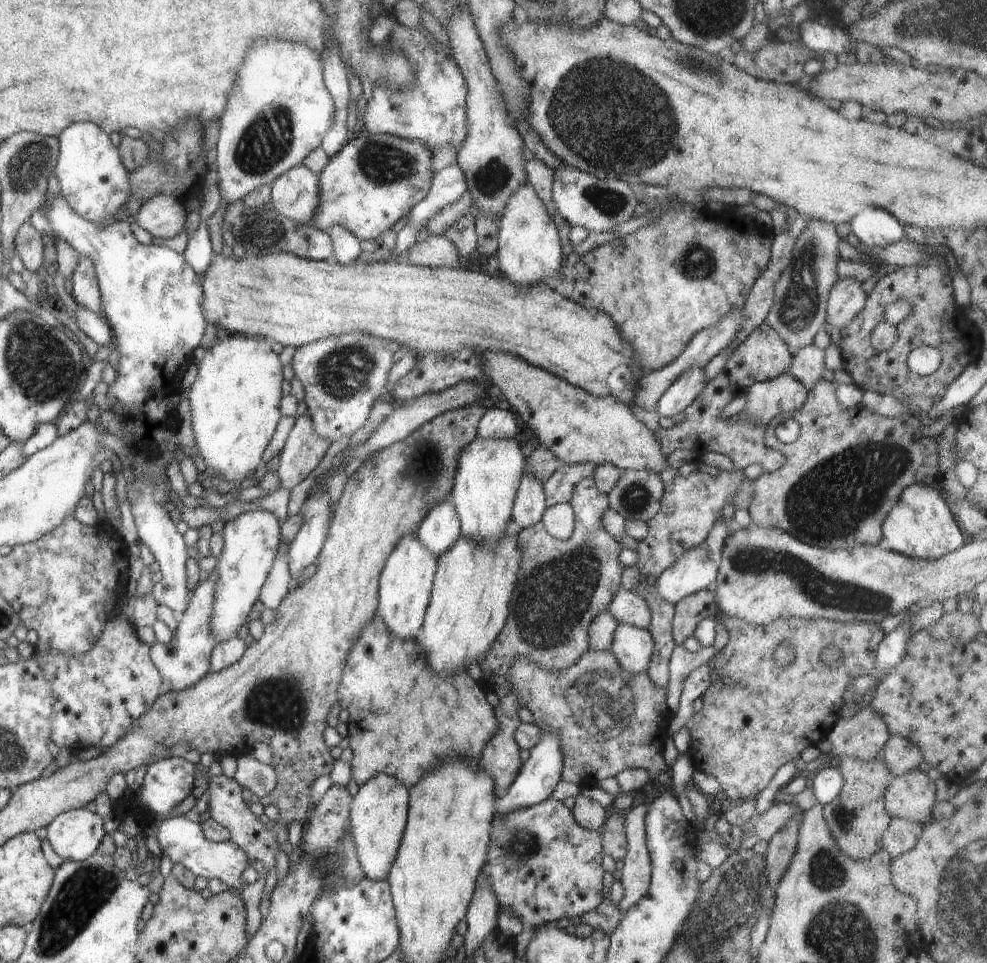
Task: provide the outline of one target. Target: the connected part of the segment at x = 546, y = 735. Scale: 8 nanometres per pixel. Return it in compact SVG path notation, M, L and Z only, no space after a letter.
M542 732L538 744L529 750L530 756L528 760L521 766L519 773L514 782L508 786L505 792L498 798L495 816L506 816L514 810L522 810L522 808L532 808L536 804L546 802L554 792L556 785L561 781L562 768L564 768L564 758L562 758L562 746L560 746L560 738L558 734L550 734L550 732Z

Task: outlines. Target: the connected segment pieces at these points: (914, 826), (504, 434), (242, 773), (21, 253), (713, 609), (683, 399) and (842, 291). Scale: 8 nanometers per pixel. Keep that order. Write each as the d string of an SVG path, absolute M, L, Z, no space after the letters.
M891 818L886 832L882 835L881 844L891 857L902 856L912 850L922 834L923 824L904 818Z
M490 408L484 413L477 426L477 438L504 438L510 440L513 438L520 428L518 427L514 412L507 408L502 410L499 408Z
M250 754L237 758L237 769L233 779L242 789L250 790L260 799L268 796L277 783L272 765L258 762Z
M26 220L16 232L14 252L24 263L27 276L35 273L42 266L44 260L42 232L32 226L29 220Z
M713 587L685 596L676 602L674 608L672 638L675 646L683 645L684 640L694 634L702 619L710 617L718 621L722 616L717 608Z
M692 368L692 370L684 372L658 399L659 416L672 418L672 416L680 414L694 402L694 399L704 390L705 386L704 368Z
M852 278L837 280L829 292L826 321L830 326L842 330L854 316L862 312L868 297L862 282Z

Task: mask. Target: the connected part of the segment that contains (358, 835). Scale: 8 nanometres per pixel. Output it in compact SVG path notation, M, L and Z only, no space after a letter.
M376 774L360 786L349 806L350 832L366 879L387 878L396 858L408 820L409 789L396 778Z

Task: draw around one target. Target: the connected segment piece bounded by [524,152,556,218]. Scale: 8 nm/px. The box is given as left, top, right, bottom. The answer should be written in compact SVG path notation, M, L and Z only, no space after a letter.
M527 152L526 164L526 176L528 184L536 190L538 198L544 202L550 218L555 215L555 204L552 202L552 182L554 182L553 170L548 168L542 160L538 160L536 156L533 156Z

